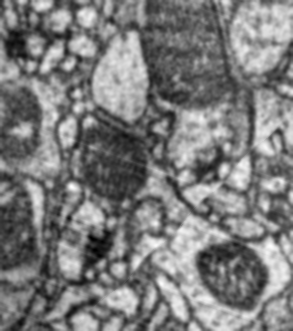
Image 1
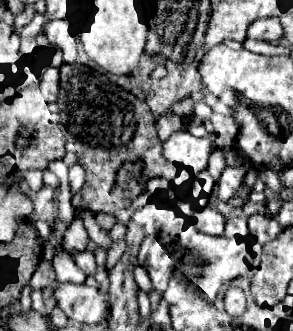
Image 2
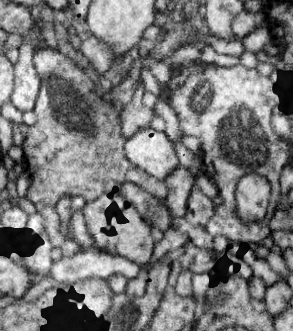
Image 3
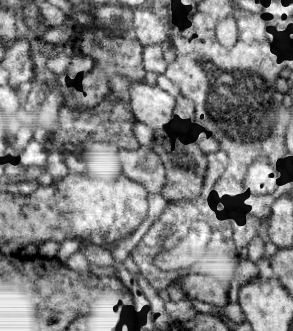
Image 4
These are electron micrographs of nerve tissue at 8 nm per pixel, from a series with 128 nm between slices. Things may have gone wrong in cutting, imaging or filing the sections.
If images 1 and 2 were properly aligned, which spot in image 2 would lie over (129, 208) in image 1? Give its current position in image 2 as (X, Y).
(116, 168)

